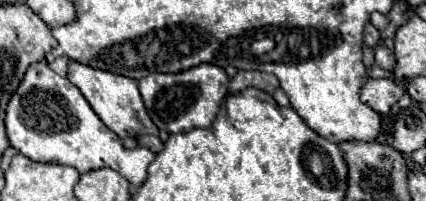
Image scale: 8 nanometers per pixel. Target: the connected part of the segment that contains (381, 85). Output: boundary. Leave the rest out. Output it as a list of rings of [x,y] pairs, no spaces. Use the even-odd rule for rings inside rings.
[[[368,78],[362,86],[360,92],[360,100],[370,106],[374,112],[386,116],[390,112],[390,108],[400,100],[400,96],[404,94],[404,88],[396,86],[392,80],[372,80]]]

